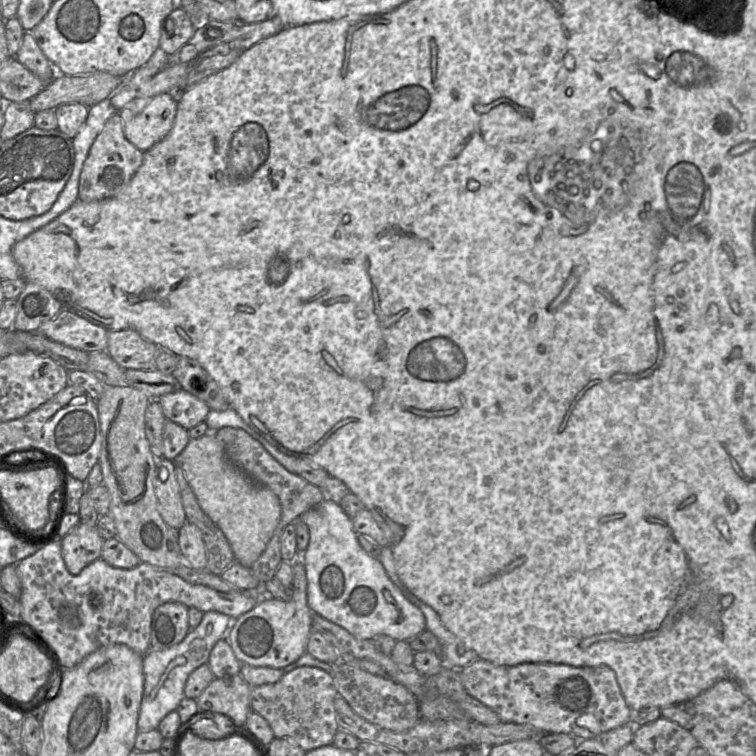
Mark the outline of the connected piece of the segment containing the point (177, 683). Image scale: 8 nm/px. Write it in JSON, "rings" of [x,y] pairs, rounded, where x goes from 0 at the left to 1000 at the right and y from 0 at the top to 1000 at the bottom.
{"rings":[[[286,808],[269,810],[263,827],[251,832],[238,851],[217,860],[197,860],[189,868],[190,914],[181,955],[183,970],[209,964],[213,952],[234,939],[245,922],[245,905],[251,890],[275,877],[280,857],[287,848],[299,843],[312,819]]]}

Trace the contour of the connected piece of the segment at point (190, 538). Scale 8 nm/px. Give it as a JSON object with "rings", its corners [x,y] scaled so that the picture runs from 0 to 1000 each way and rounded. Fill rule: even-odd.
{"rings":[[[246,689],[235,701],[235,718],[245,745],[257,753],[272,753],[272,725],[261,696]]]}

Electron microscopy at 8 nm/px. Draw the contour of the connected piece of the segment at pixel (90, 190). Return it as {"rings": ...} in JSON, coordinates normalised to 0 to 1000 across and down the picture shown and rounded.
{"rings":[[[156,148],[139,163],[122,189],[106,229],[103,265],[131,266],[156,258],[187,220],[190,201],[180,196],[164,180],[161,157]]]}

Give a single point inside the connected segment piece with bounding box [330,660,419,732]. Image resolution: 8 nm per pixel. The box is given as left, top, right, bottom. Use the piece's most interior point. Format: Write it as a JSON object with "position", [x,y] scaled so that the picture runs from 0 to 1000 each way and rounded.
{"position":[504,927]}

